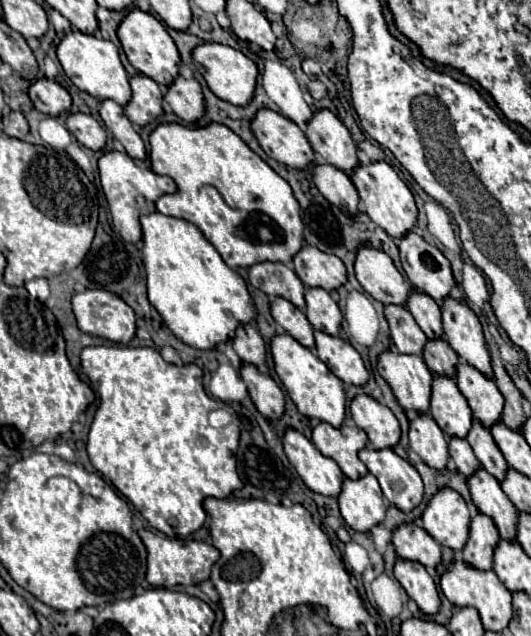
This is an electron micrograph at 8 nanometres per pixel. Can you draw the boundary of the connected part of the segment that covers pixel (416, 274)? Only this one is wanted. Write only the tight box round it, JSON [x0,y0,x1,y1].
[397,230,455,302]

